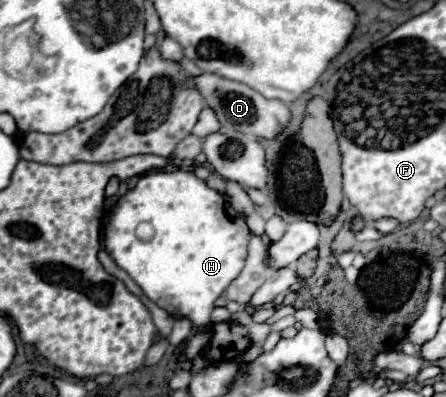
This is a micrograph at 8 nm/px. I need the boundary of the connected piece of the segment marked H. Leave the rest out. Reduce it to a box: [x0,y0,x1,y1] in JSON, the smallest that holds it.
[102,169,252,327]

